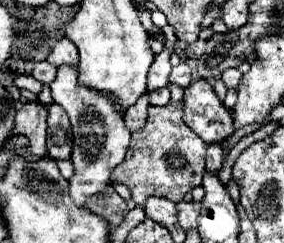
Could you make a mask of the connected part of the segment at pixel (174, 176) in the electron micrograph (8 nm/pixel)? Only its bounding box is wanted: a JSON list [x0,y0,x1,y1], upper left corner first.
[111,101,205,205]

